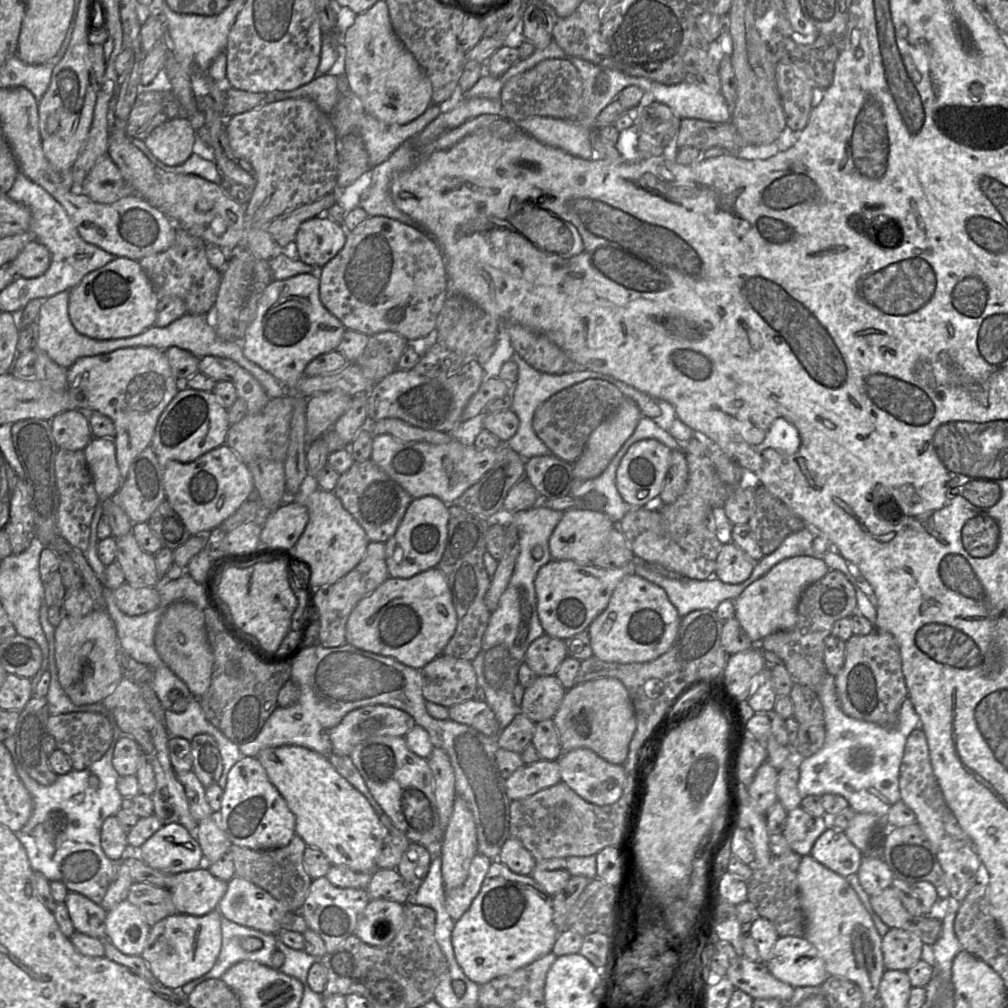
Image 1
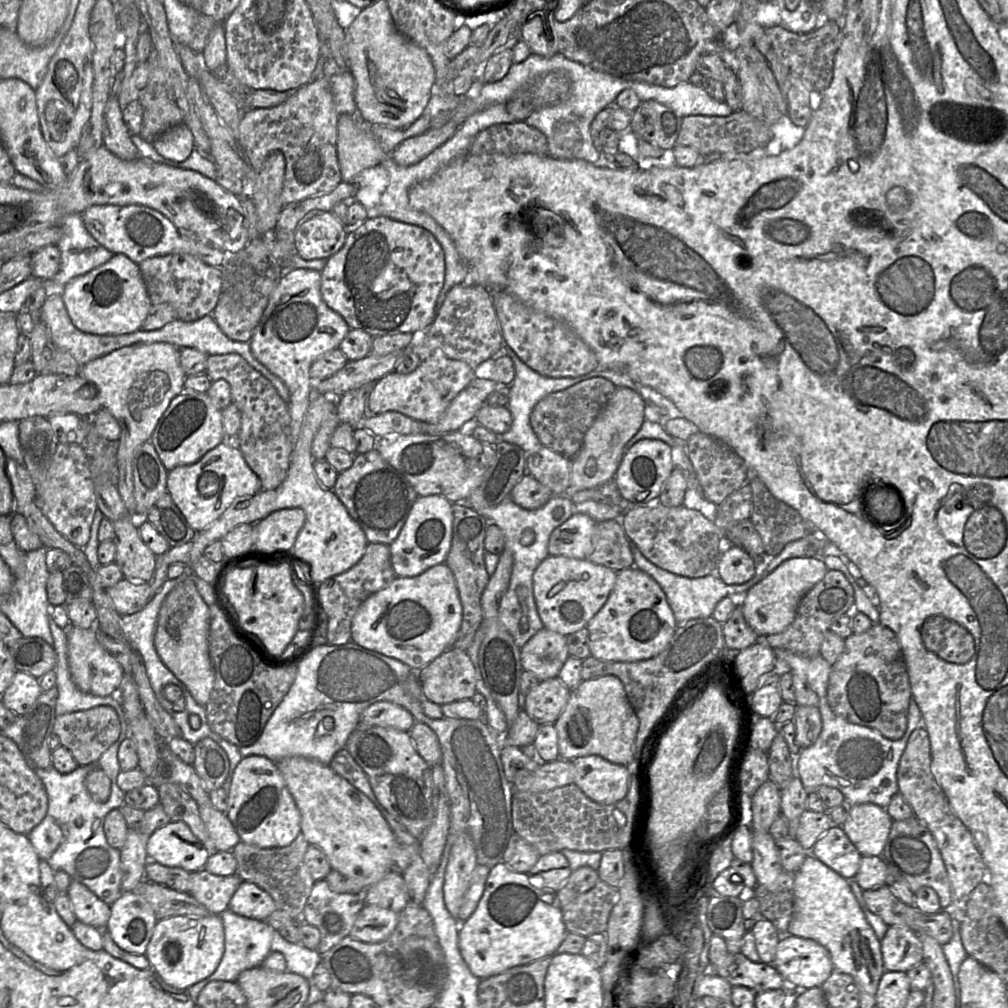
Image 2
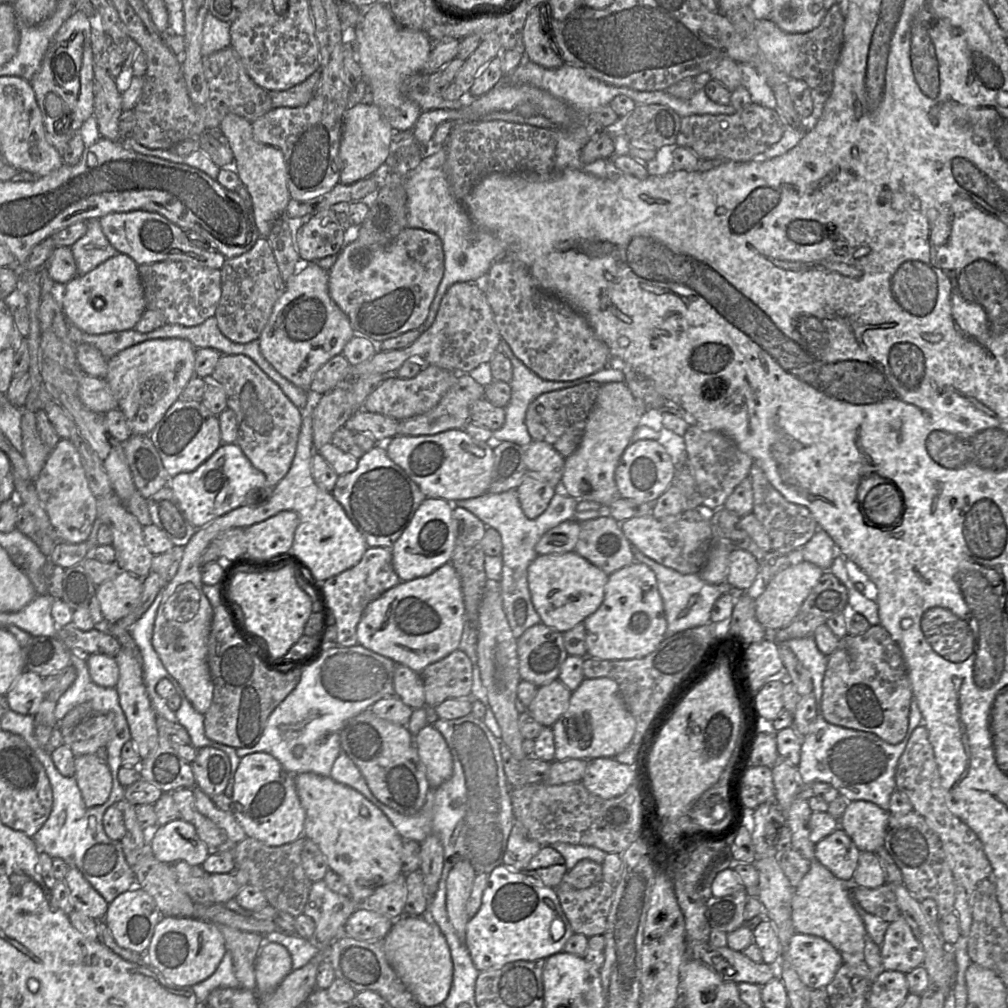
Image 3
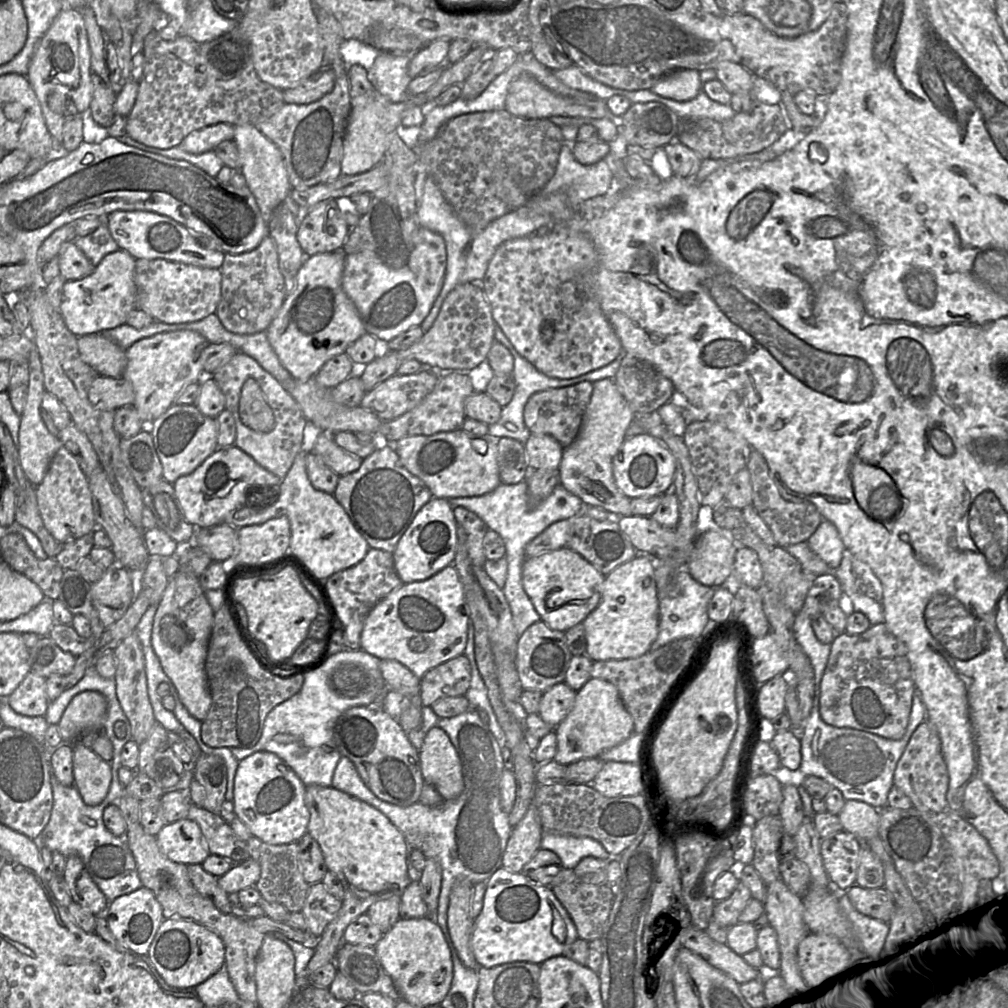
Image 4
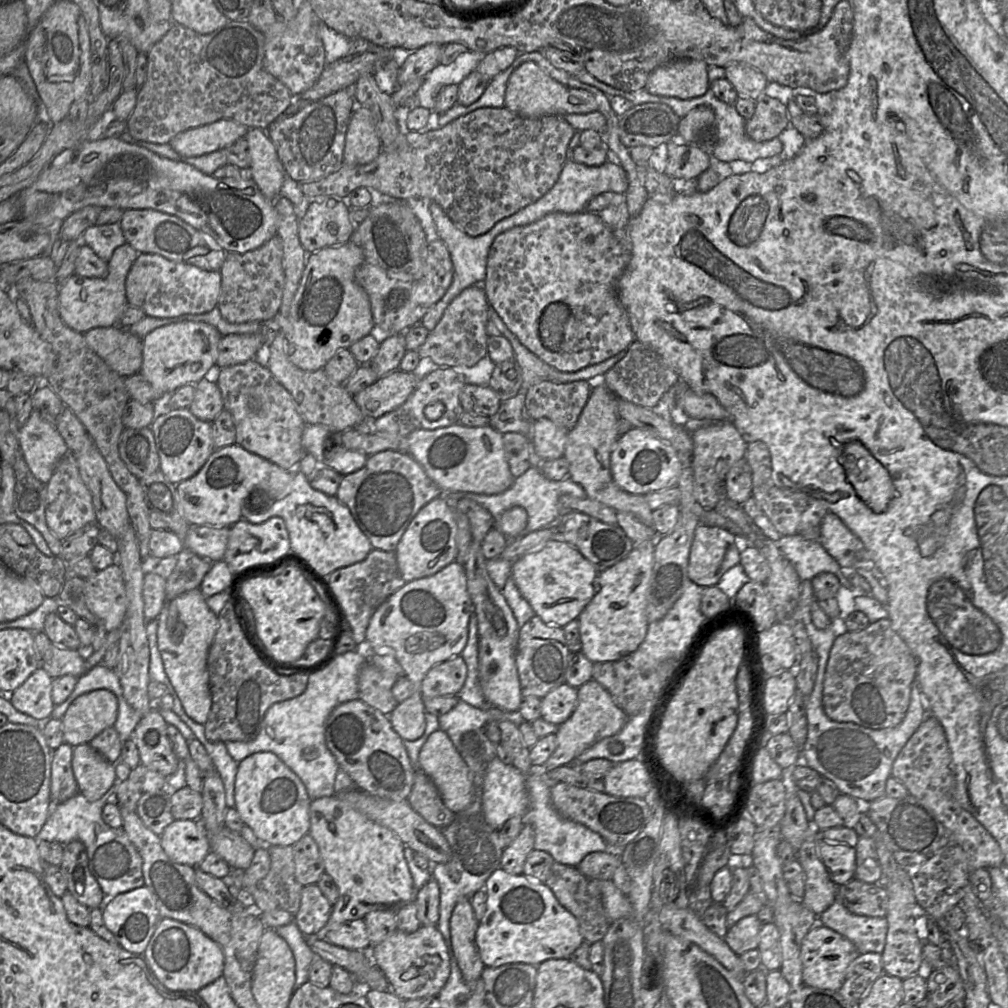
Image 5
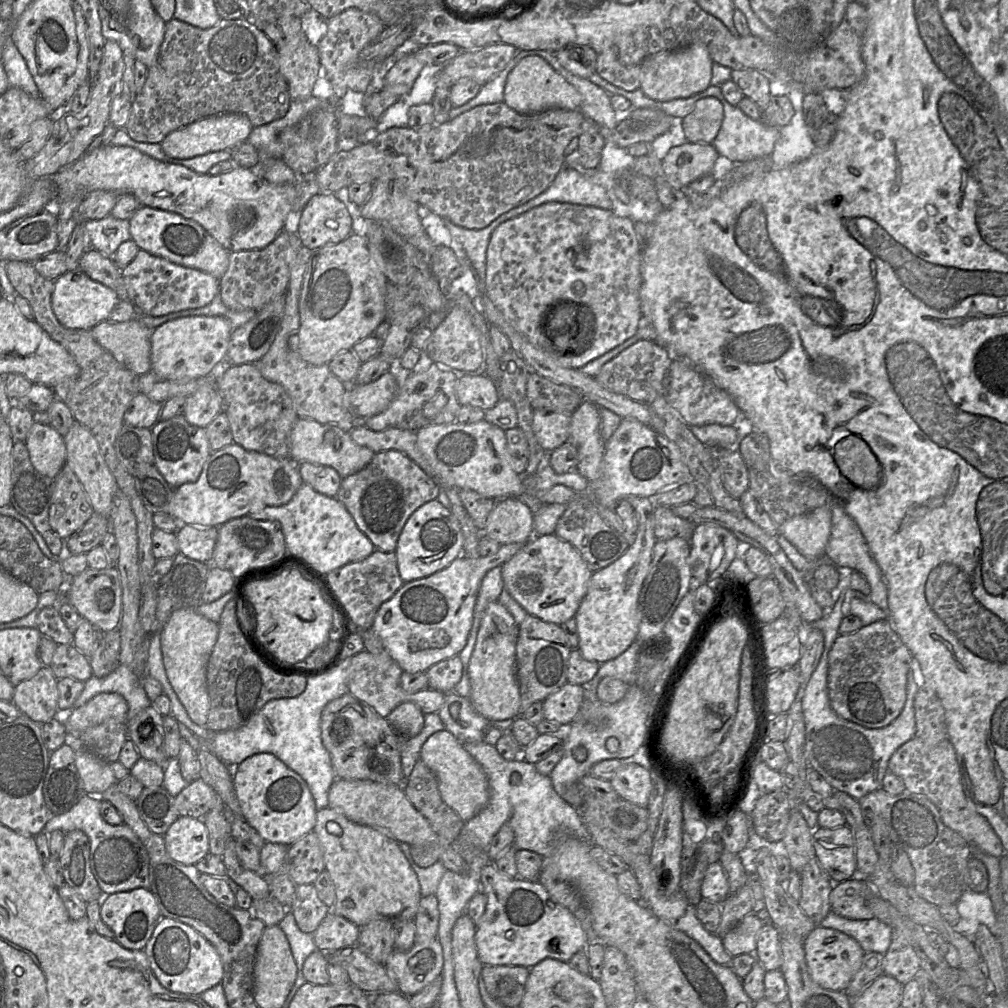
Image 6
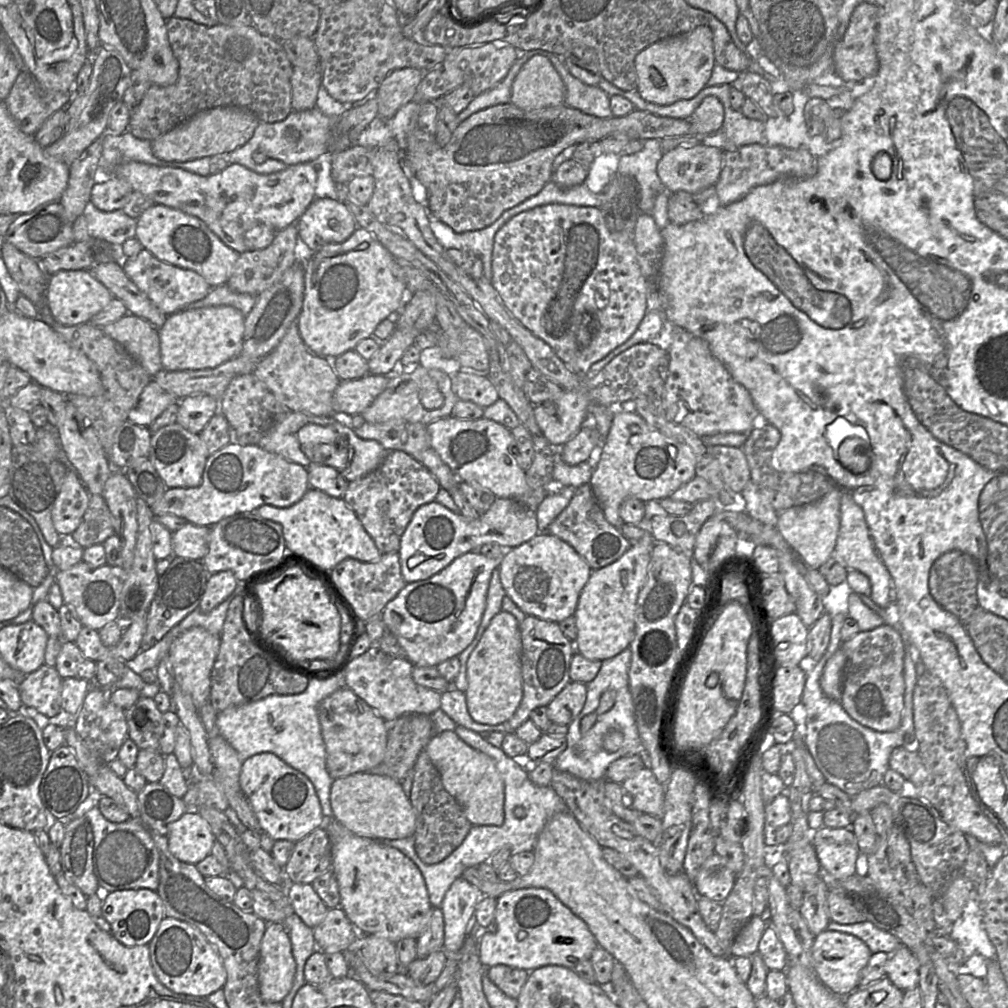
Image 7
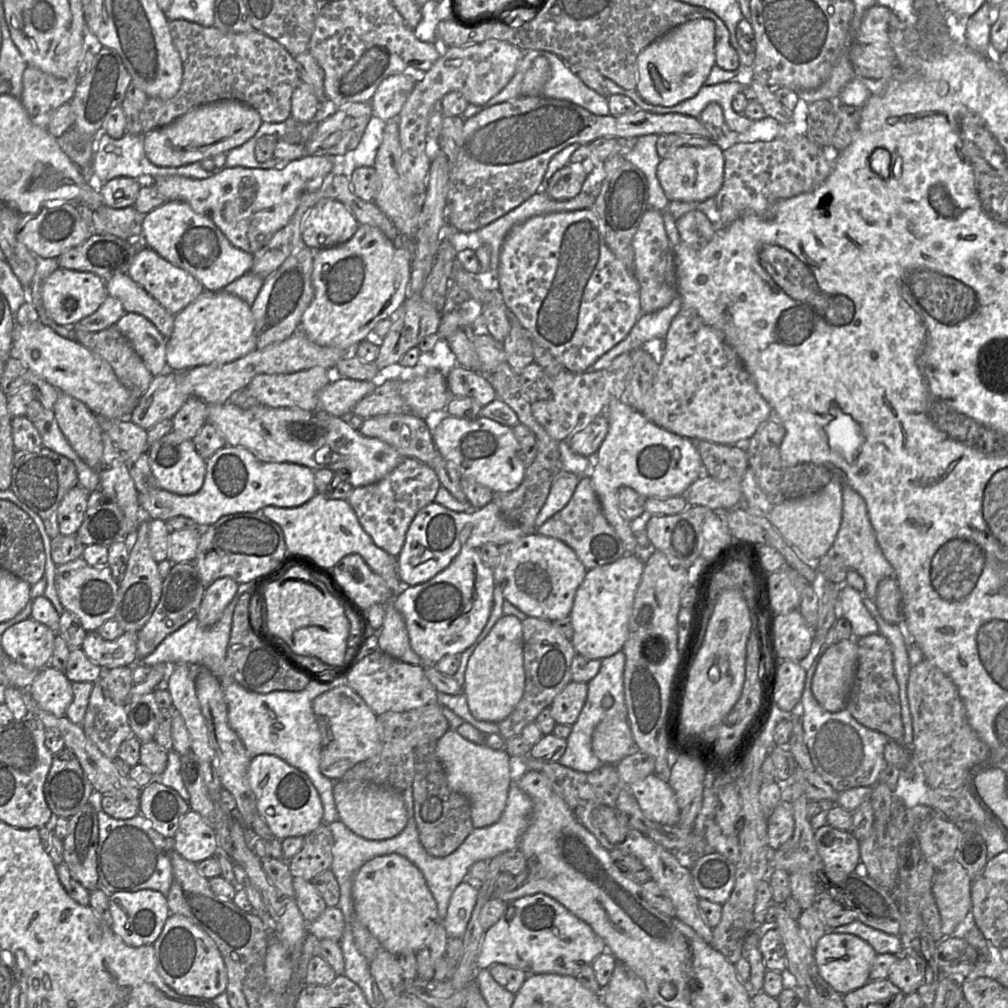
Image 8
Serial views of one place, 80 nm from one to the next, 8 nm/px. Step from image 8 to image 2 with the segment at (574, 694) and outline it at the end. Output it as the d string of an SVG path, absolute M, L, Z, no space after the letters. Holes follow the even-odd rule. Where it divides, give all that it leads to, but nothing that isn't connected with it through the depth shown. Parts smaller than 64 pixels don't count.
M558 678L540 681L526 696L524 711L538 725L554 724L564 711L571 690Z

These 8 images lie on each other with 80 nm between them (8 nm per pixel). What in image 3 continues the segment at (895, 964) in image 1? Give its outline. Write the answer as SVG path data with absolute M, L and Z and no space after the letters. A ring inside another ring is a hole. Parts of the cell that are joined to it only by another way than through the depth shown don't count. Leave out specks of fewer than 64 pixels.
M903 917L889 923L880 949L883 970L907 974L923 965L923 946Z

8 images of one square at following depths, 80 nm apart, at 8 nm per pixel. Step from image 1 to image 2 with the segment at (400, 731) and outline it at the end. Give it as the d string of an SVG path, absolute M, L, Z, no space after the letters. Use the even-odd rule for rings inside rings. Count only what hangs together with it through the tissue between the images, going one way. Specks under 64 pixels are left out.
M388 701L371 704L362 712L359 720L360 724L394 728L404 732L409 732L415 722L409 711Z

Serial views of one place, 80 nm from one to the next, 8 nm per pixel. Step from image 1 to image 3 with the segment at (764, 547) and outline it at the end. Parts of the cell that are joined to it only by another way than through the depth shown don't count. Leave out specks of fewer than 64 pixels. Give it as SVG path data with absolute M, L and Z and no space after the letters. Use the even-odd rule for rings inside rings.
M754 461L749 478L753 490L752 513L766 530L771 540L772 550L779 554L788 554L795 549L801 549L818 530L818 524L810 511L802 505L787 501L772 486L761 467Z

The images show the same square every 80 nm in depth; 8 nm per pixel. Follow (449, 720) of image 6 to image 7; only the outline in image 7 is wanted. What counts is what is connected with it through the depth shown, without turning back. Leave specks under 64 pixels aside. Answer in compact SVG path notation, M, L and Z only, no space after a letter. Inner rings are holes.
M454 687L441 693L440 709L448 715L457 726L465 727L479 734L490 732L510 733L508 722L498 725L481 724L473 720L467 708L465 693Z

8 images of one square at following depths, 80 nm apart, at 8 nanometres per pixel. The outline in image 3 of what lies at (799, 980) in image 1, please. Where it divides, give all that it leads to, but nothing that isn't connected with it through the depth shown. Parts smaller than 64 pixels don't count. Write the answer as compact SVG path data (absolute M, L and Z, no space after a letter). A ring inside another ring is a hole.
M795 933L785 957L809 989L824 989L843 964L840 953L821 937Z

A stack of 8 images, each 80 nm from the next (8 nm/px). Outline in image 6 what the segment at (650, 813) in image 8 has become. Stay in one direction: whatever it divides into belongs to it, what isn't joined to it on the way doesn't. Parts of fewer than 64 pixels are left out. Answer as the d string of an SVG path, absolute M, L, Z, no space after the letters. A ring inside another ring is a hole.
M625 764L609 782L621 799L647 808L653 785L651 772L644 765Z

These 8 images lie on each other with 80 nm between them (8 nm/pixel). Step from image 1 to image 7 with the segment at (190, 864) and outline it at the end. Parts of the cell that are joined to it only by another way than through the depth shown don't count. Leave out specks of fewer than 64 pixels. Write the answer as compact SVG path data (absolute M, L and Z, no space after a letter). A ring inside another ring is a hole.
M186 812L170 825L167 840L174 857L196 865L211 854L216 838L205 819L198 813Z

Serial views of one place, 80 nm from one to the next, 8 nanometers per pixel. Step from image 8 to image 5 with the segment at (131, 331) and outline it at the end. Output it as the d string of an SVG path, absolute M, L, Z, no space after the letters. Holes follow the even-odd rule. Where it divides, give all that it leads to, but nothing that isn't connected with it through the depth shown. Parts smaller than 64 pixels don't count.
M120 326L99 327L84 333L88 347L123 377L138 374L143 360L142 339Z

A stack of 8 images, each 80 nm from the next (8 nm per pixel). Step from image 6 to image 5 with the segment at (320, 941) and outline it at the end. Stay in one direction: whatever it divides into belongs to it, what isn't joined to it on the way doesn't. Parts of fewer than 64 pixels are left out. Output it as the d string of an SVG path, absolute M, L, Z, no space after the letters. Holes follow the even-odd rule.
M364 919L341 924L337 929L327 932L324 940L346 949L370 951L372 947Z

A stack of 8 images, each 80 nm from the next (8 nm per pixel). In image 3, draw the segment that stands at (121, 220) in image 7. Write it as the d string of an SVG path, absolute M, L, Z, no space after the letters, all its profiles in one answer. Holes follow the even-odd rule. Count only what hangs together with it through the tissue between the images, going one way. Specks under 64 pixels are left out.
M98 219L83 222L87 225L87 232L70 246L78 276L90 272L119 253L105 237Z

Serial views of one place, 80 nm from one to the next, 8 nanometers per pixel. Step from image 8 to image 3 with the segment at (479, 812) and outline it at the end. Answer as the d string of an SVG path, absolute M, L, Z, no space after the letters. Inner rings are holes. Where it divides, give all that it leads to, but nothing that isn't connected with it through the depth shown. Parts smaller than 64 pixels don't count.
M431 724L414 737L417 753L424 765L430 788L436 789L453 773L453 758L442 734Z

